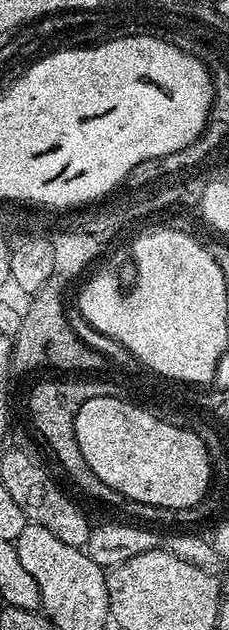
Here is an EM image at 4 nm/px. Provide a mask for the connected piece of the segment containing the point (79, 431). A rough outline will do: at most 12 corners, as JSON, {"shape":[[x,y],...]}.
{"shape":[[116,397],[76,411],[84,463],[125,500],[185,511],[212,486],[190,430]]}

